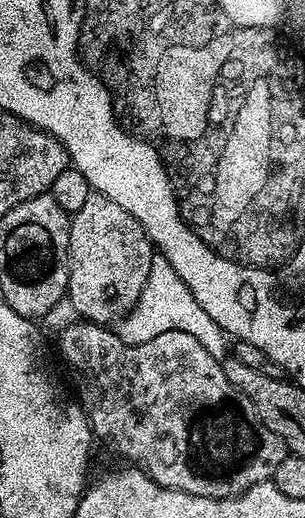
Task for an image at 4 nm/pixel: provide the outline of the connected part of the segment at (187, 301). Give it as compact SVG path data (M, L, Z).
M159 253L153 254L152 268L142 293L131 311L123 316L120 325L118 334L123 343L145 343L154 341L158 333L181 331L190 333L190 337L194 337L194 341L198 341L198 345L202 345L202 349L206 349L210 357L223 360L230 351L223 329L214 321L214 317L210 317L210 313L206 313L206 309L202 309L202 305L198 305L198 301L194 301L194 297L186 289L182 279L174 273L166 257Z

